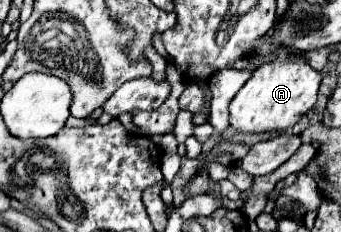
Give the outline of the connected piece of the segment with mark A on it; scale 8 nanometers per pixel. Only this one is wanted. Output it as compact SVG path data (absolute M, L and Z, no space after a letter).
M277 49L275 51L275 61L269 65L263 65L257 69L251 79L237 91L229 105L229 125L237 133L271 133L271 131L283 131L291 125L295 125L309 109L313 109L317 101L317 89L321 85L321 73L311 69L301 57L299 51L291 49Z

